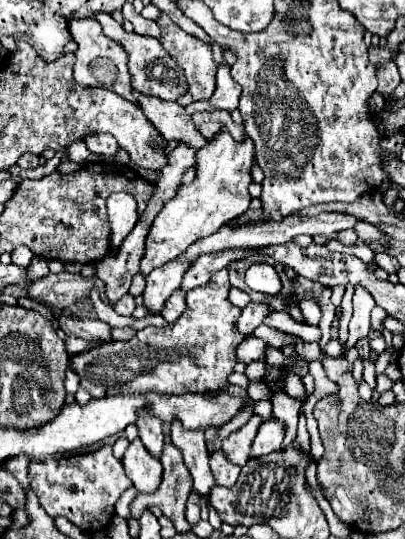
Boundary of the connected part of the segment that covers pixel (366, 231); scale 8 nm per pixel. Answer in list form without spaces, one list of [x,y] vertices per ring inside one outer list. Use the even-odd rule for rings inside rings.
[[[359,222],[355,226],[355,232],[359,236],[359,240],[367,240],[367,242],[381,242],[381,240],[389,240],[389,236],[385,232],[381,232],[377,226],[369,224],[369,222]]]

